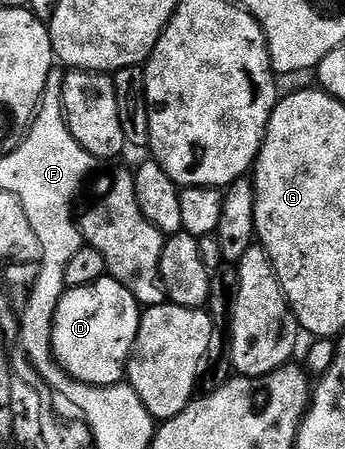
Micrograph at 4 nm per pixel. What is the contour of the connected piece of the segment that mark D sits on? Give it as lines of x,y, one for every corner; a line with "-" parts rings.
111,277
96,281
92,285
72,287
63,290
58,308
54,314
54,328
50,338
50,346
54,348
54,358
59,367
79,383
87,383
89,387
108,387
121,384
126,379
126,363
136,341
136,333
140,329
143,308
137,299
120,281

